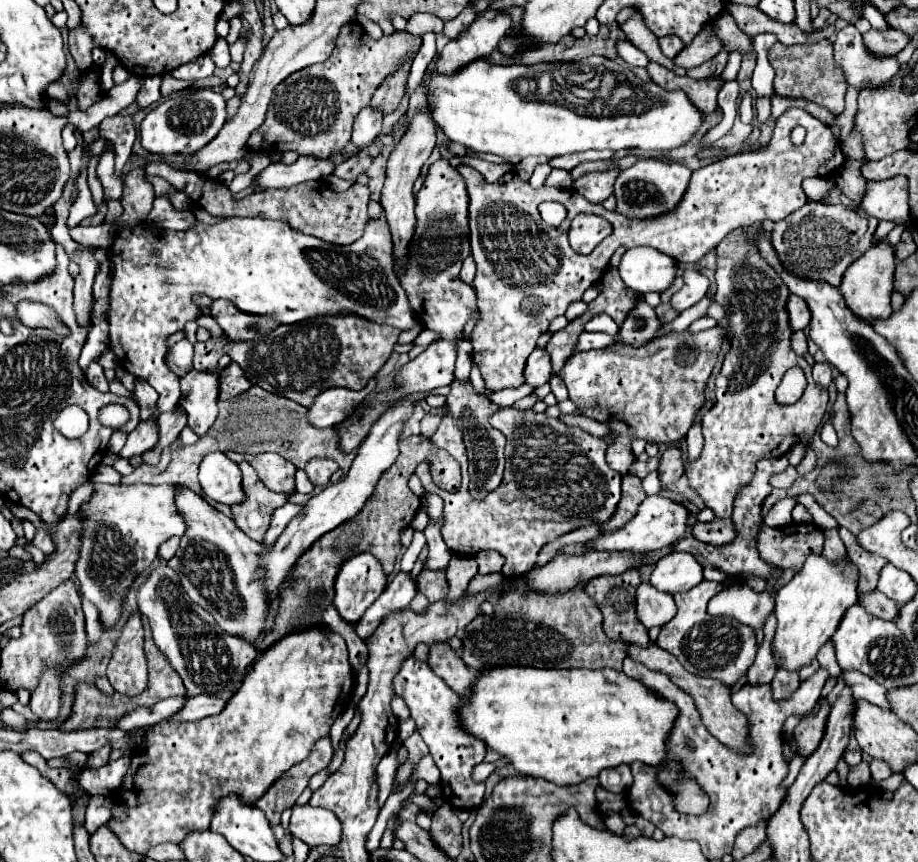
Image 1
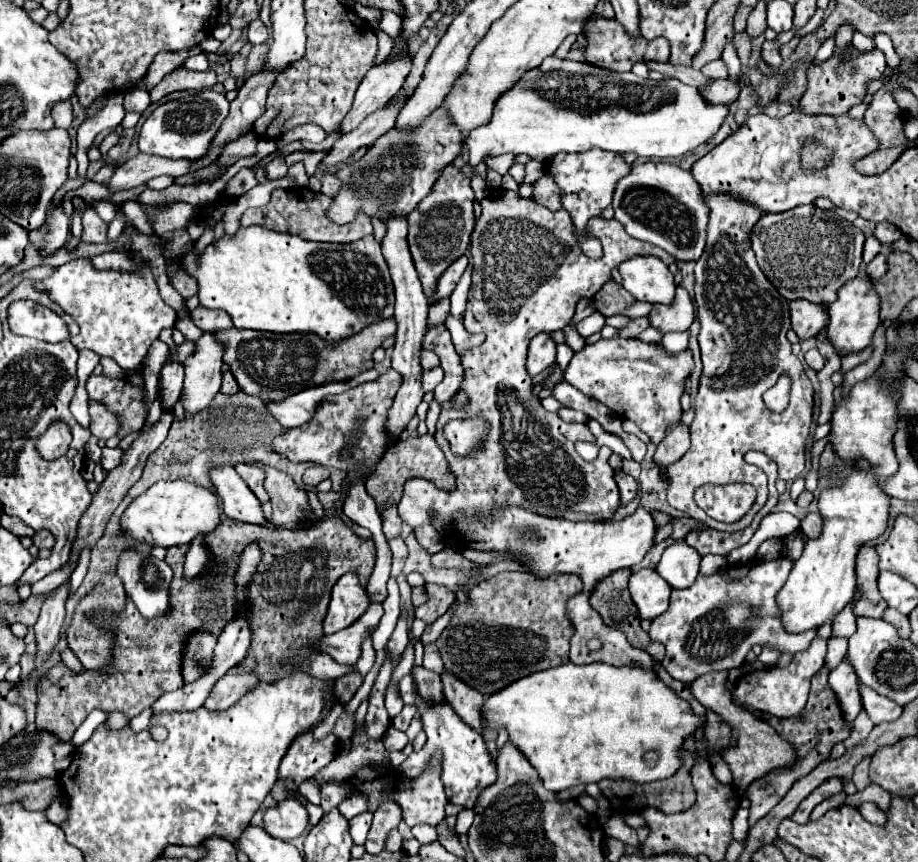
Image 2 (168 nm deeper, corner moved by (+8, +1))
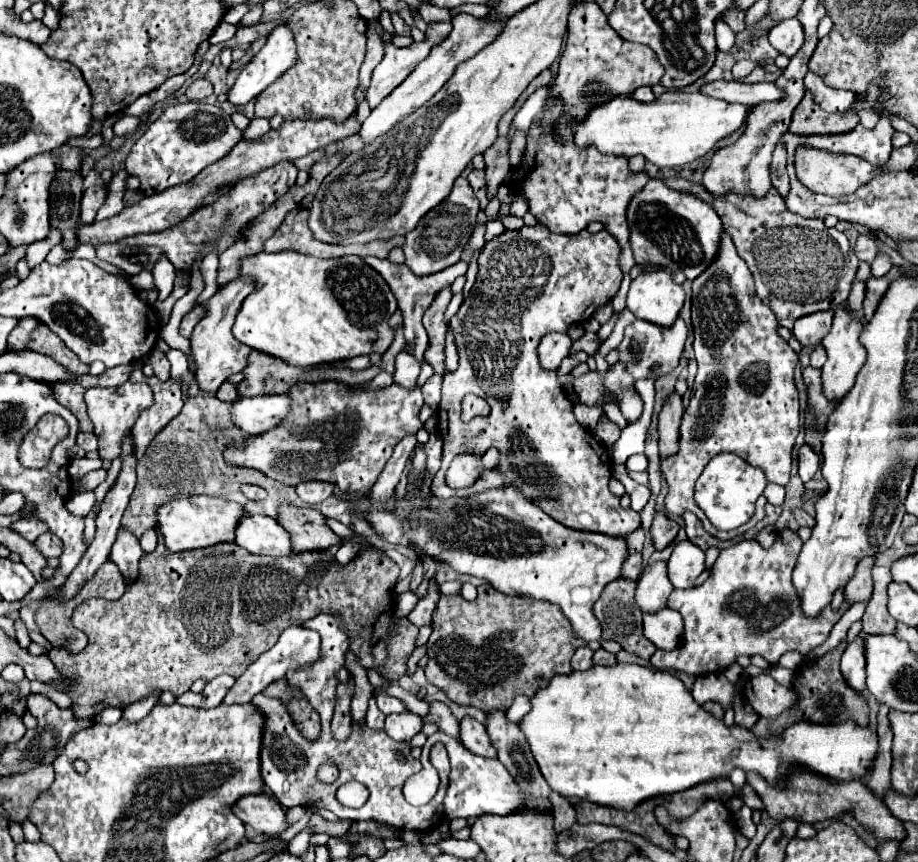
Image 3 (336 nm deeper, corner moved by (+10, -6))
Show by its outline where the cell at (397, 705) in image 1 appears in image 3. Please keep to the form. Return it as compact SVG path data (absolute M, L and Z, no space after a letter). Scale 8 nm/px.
M410 711L389 714L385 718L385 733L395 741L411 741L423 727L423 719Z

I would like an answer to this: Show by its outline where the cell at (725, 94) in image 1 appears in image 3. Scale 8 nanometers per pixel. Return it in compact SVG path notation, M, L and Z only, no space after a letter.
M725 21L715 23L715 37L717 37L717 47L719 51L729 51L735 41L735 33L725 25Z

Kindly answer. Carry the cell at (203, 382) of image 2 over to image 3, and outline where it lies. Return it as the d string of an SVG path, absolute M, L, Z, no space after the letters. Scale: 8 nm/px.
M241 275L233 281L229 281L227 285L223 285L207 303L205 303L205 317L197 323L193 335L191 335L191 349L193 349L193 357L197 363L197 383L203 391L217 391L219 385L233 373L243 371L249 365L249 353L251 347L243 345L241 341L237 341L233 337L233 323L235 323L235 315L245 299L245 295L249 295L255 287L255 279L249 275Z

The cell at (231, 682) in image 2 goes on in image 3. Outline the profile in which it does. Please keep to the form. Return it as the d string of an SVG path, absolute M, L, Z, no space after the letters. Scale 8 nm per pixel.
M287 627L281 633L277 645L273 649L265 651L261 655L261 659L257 659L253 665L249 665L247 671L235 681L235 685L231 687L231 691L227 693L227 697L223 699L223 703L227 703L227 705L233 705L233 703L249 703L253 699L253 695L261 693L269 683L285 677L285 673L289 669L297 669L297 667L315 663L319 659L319 655L321 655L319 643L321 641L319 641L319 635L315 631L309 631L305 627Z

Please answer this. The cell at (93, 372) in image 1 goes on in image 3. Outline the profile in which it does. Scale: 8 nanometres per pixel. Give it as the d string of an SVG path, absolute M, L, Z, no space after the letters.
M123 383L121 387L91 387L85 393L85 403L87 403L87 415L93 423L93 433L97 435L99 441L99 457L113 461L119 457L121 447L117 447L117 443L121 443L121 435L125 435L125 431L131 431L133 423L137 421L137 415L145 409L153 405L153 393L151 387L147 383Z

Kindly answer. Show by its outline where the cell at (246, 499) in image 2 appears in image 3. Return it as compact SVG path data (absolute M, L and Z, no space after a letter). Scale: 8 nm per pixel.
M251 515L237 527L237 545L253 555L289 557L293 555L289 533L271 517Z

